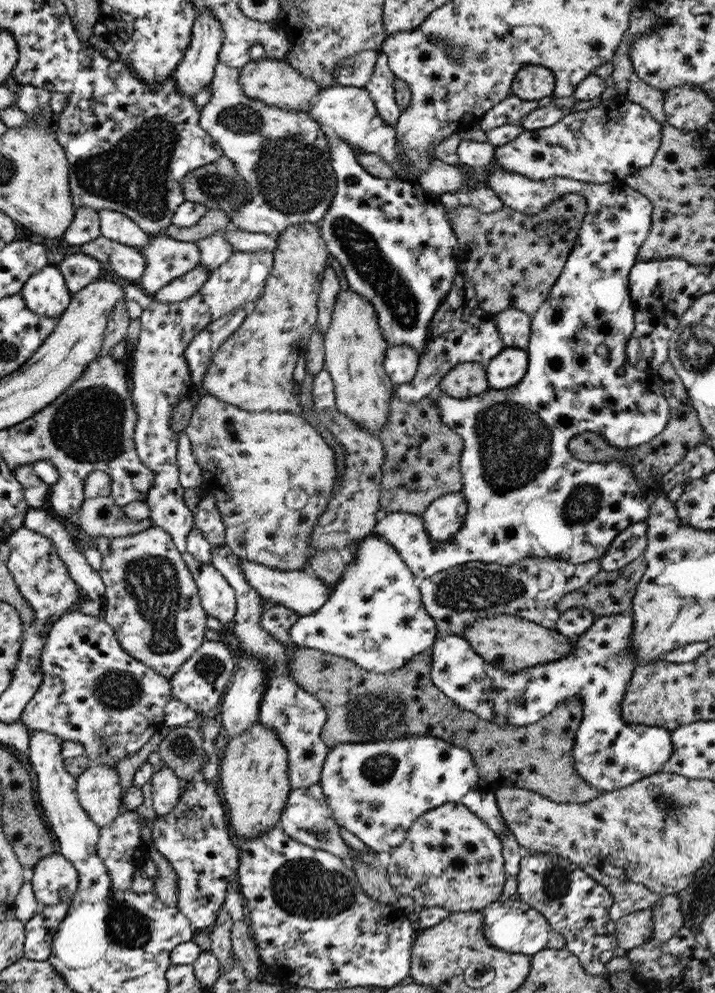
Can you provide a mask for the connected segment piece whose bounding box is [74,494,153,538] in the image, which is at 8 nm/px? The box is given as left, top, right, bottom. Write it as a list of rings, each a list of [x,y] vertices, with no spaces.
[[[101,494],[98,498],[85,498],[83,506],[80,507],[75,517],[78,520],[74,524],[78,526],[78,530],[86,531],[91,537],[132,536],[153,526],[153,522],[149,518],[141,521],[131,519],[124,512],[124,508],[115,503],[115,498],[111,494]]]

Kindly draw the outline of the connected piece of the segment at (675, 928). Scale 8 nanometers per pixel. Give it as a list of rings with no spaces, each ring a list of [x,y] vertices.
[[[664,895],[662,901],[649,909],[653,916],[653,933],[650,940],[664,942],[672,938],[684,926],[684,916],[677,895]]]

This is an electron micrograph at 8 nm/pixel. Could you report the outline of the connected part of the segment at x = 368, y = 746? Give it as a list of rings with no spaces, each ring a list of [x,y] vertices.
[[[411,735],[402,739],[370,743],[338,744],[330,748],[327,758],[324,759],[322,778],[318,783],[322,785],[327,803],[340,827],[350,831],[377,854],[391,853],[400,847],[414,821],[425,812],[448,802],[463,804],[476,813],[498,838],[510,832],[499,811],[499,805],[496,804],[496,785],[490,785],[487,779],[481,778],[472,755],[467,750],[452,746],[441,739]]]

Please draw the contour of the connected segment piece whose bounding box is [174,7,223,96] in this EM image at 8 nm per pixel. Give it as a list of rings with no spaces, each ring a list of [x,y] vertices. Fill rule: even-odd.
[[[202,7],[195,17],[191,44],[174,72],[175,83],[179,85],[181,94],[195,96],[204,86],[211,84],[222,46],[220,21],[208,7]]]

